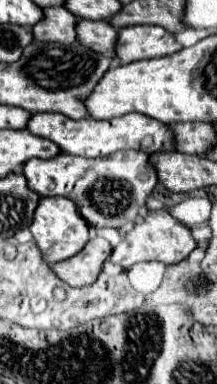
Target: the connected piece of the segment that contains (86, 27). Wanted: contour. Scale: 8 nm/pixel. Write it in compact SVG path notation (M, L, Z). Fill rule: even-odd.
M81 19L77 25L79 25L79 27L77 27L79 43L89 49L93 49L93 51L115 55L117 29L111 27L111 23L103 20L93 21Z

